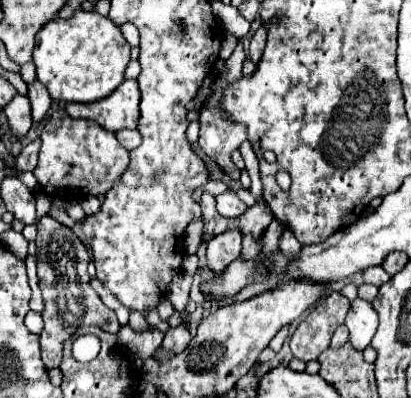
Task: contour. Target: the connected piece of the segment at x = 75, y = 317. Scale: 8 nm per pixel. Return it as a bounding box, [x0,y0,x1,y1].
[35,215,121,369]

